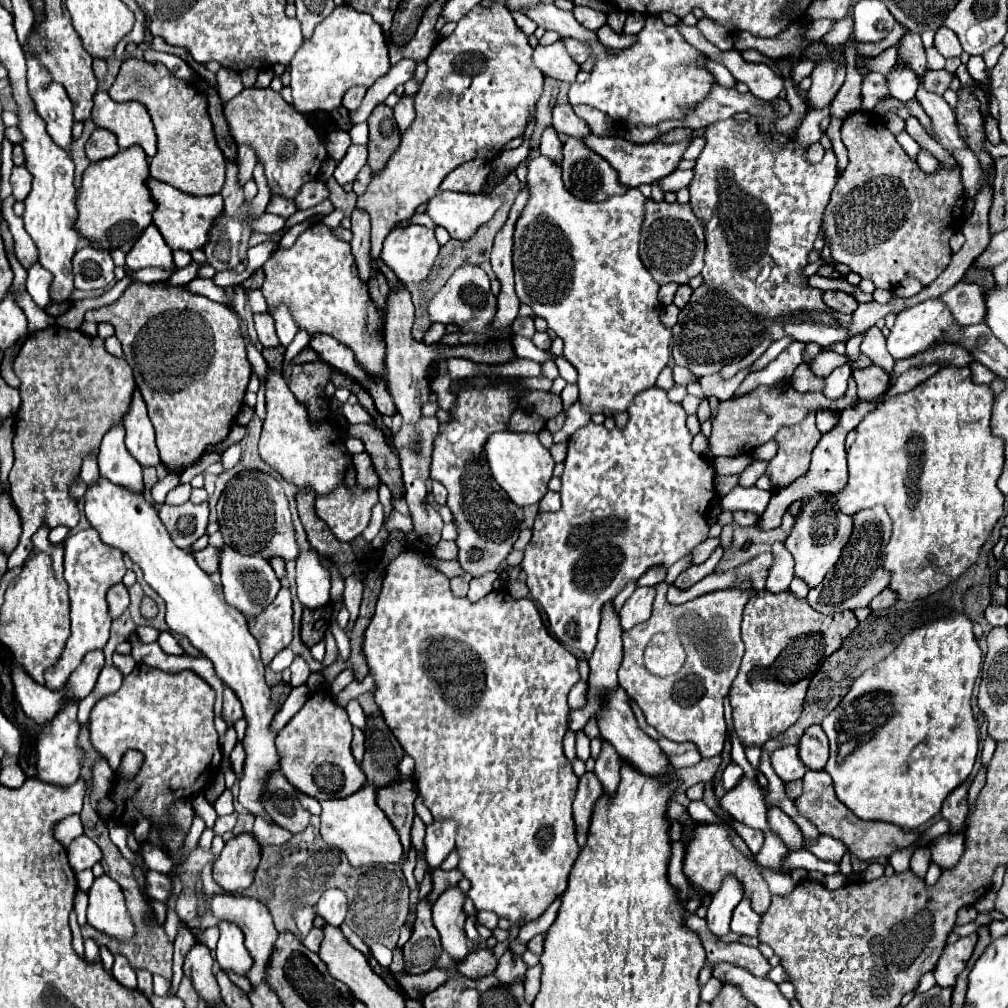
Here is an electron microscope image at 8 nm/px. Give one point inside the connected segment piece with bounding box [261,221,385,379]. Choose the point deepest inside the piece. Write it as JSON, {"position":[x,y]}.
{"position":[316,279]}

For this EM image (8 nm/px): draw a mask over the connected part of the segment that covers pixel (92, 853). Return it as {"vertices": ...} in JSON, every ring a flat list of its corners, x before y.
{"vertices":[[87,835,77,837,67,847,67,855,69,855,69,863,71,863,71,867,73,867,75,873,81,873,83,869,91,869,103,857,103,853,97,847,97,843,93,843,93,839,87,837]]}

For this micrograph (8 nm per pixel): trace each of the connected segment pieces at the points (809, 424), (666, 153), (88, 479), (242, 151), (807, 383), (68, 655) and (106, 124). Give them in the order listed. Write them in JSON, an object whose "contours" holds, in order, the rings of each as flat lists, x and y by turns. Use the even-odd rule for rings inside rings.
{"contours":[[[807,413,807,417,791,427,781,427,775,435,779,445,777,455,767,465,767,475,771,485,783,489,791,485,791,481,799,479,807,473,811,463,811,451,819,443,821,433,815,425,815,413]],[[589,135,589,139,585,139,585,145,591,147,595,153,599,153,603,159,607,159,613,169,619,173,619,179,623,185,627,187,639,187,643,183,653,183,661,177,667,177,677,163,683,157,685,147,689,145,689,141,685,143,673,143,673,145,665,145,665,143,645,143,645,145,635,145,623,137,597,137,597,135]],[[89,457,89,459,83,463,81,479,83,479,87,485,93,485,93,483,97,483,97,481,101,479,99,469,97,469,97,459,95,459,95,457]],[[239,147,237,149,237,165,239,165,237,185,239,187,243,187,251,179,255,163,257,163,257,157,255,157,255,151,251,147]],[[801,363,801,367,797,367,793,373,793,379,791,379,791,385,793,388,800,392,821,392,825,381,821,377,815,377,809,369,807,363]],[[85,529,65,541,65,579,71,587,71,635,63,647,59,661,45,669,45,687,51,691,65,691,71,673,81,665,85,653,105,647,109,639,111,617,107,613,105,595,109,587,121,583,125,575,123,553,117,547,105,545,95,529]],[[97,91,91,117,97,127,113,131,123,149,139,143,149,157,157,153,157,135,151,115,139,101,117,103,109,97,109,93]]]}

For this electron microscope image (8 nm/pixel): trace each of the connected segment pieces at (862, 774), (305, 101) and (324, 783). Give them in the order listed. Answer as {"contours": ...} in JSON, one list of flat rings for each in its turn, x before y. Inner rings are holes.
{"contours":[[[951,613,949,617,929,621,921,627,911,629,899,641,899,645,895,647,895,651,891,655,887,655,881,663,877,663,875,667,865,671,861,677,857,677,857,681,851,685,851,689,843,697,843,701,833,709,833,713,829,713,823,719,821,727,827,733,829,745,831,745,831,757,825,765,825,771,831,775,833,783,835,783,835,793,837,793,839,801,845,803,857,817,867,819,867,821,873,817,901,817,901,829,917,829,917,827,925,825,933,815,937,815,941,811,945,797,971,775,973,765,975,765,975,757,977,757,977,749,979,749,977,725,975,725,973,711,971,711,971,695,973,695,975,679,981,671,981,659,983,659,983,655,981,655,977,639,973,635,969,617,965,617,961,613]],[[347,3,333,9,313,31,309,39,303,39,299,51,291,59,291,89,293,107,299,113,325,111,331,113,341,107,345,91,351,87,371,87,391,67,389,47,379,23,369,13,359,13]],[[321,685,319,689,315,689,311,695,309,695,309,699,307,699,307,703,303,705,303,709,277,733,277,753,279,753,279,765,281,765,281,773,289,779,289,783,295,787,295,789,299,789,301,793,305,793,305,795,311,795,311,797,315,797,315,799,341,799,341,797,347,797,347,795,351,795,351,793,355,793,359,787,363,787,365,785,365,775,361,773,361,767,359,767,359,773,357,773,357,761,353,759,353,755,351,755,351,729,353,729,353,725,351,725,351,721,349,721,349,717,347,717,347,711,343,709,343,707,339,707,335,701,333,701,333,697,331,697,331,693,329,693,329,689,327,689,327,685]]]}

